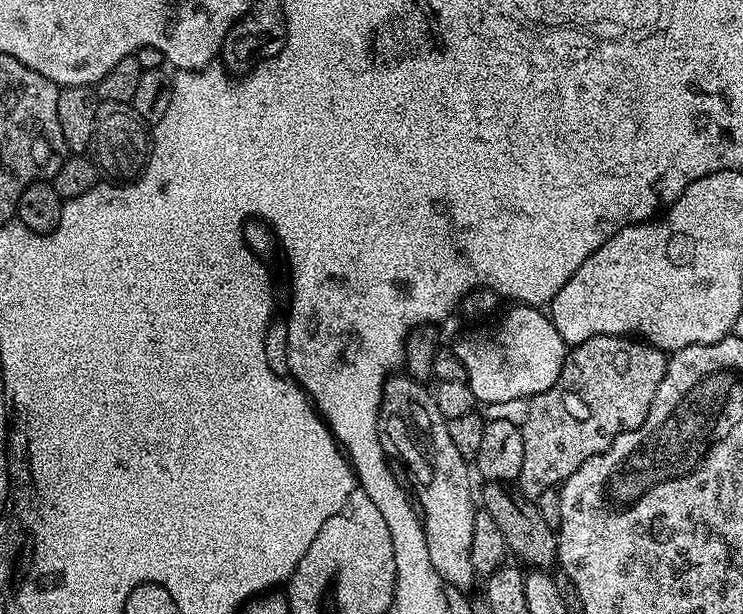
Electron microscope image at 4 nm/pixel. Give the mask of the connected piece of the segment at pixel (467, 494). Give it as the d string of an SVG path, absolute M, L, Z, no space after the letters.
M400 374L389 375L384 381L378 414L380 447L385 453L393 452L412 475L412 484L416 487L414 500L422 513L426 550L430 550L430 566L438 570L447 587L468 590L478 580L470 558L478 504L472 501L469 461L458 454L450 438L448 421L436 405L435 395L429 389L427 392L421 381L407 374L396 375Z

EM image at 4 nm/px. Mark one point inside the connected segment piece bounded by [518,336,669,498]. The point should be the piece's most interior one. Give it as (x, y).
(607, 385)

